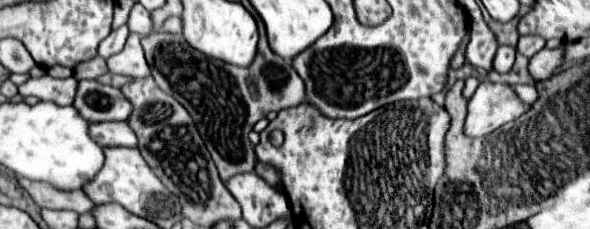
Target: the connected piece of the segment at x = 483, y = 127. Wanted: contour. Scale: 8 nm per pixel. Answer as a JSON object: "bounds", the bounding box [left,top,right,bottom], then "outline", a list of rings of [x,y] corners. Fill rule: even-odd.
{"bounds":[464,78,532,138],"outline":[[[482,78],[474,96],[468,102],[464,134],[470,138],[480,134],[490,134],[500,126],[520,118],[530,108],[532,108],[530,104],[518,98],[512,86]]]}

